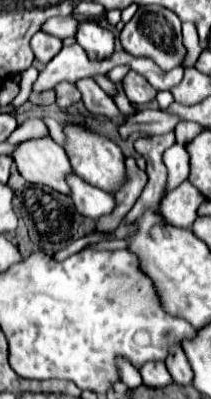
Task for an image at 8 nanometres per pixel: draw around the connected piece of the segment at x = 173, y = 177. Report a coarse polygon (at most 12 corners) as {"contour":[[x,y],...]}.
{"contour":[[184,145],[164,151],[166,191],[188,179],[190,165]]}

